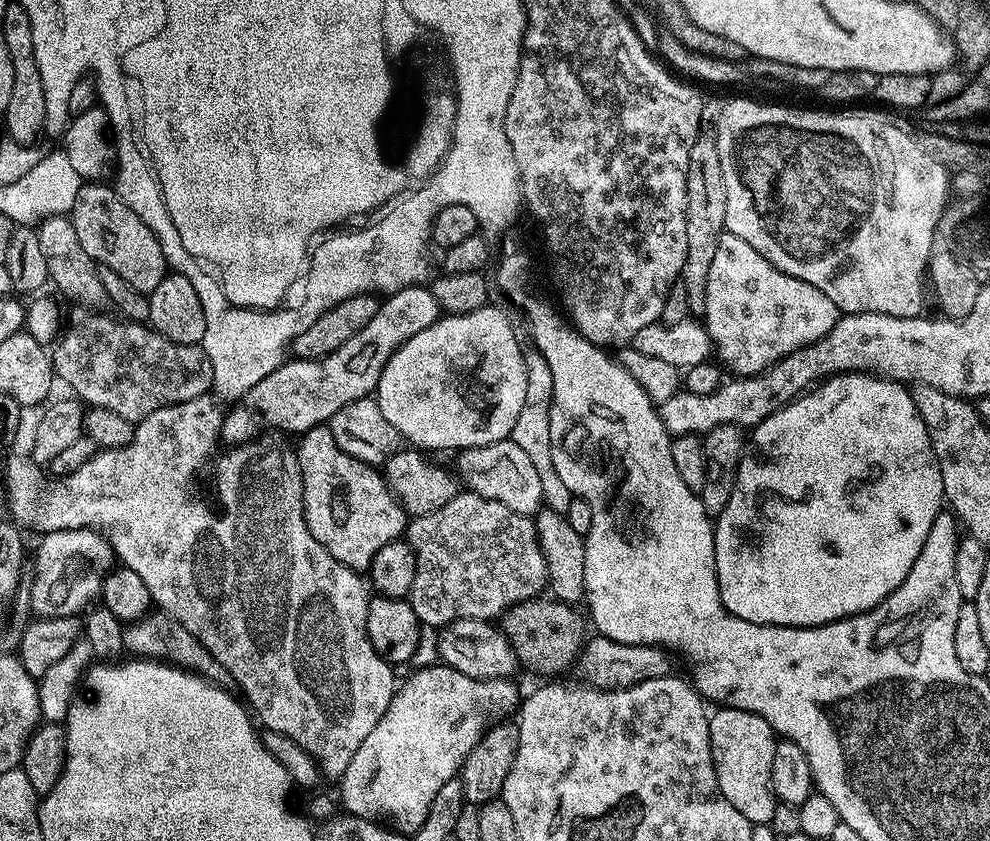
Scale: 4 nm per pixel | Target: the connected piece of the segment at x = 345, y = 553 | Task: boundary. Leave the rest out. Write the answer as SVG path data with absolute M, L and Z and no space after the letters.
M326 427L312 428L299 437L300 448L295 449L296 460L300 463L302 486L304 487L304 517L310 534L335 560L348 568L371 569L374 554L386 546L386 542L401 539L406 532L406 513L399 500L392 495L388 481L373 465L362 462L334 442L334 434Z

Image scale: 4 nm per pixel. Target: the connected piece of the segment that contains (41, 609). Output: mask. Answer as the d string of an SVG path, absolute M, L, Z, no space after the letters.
M63 528L47 533L41 540L44 541L36 548L36 569L32 572L32 608L36 611L35 615L43 618L83 613L93 603L91 600L100 596L104 579L113 567L111 547L103 535L92 528Z

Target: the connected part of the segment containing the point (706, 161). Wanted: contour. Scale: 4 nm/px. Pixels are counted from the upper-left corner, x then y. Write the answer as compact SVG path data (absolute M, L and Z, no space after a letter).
M702 130L690 146L690 166L686 178L686 262L682 282L686 286L688 311L693 317L703 317L706 310L706 278L718 251L718 238L726 231L726 178L722 178L722 157L718 155L716 133Z

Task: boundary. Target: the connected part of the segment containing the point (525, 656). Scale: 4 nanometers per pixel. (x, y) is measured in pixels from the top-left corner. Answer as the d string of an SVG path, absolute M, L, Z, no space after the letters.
M555 598L544 599L522 600L509 608L502 617L502 631L507 636L508 645L514 650L521 669L529 668L544 676L540 678L556 678L559 677L556 676L559 672L564 672L571 664L573 667L577 663L586 643L586 620L583 615L580 617L576 613L577 609L573 605Z

